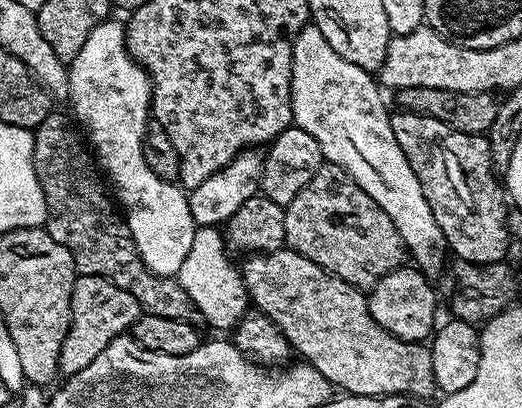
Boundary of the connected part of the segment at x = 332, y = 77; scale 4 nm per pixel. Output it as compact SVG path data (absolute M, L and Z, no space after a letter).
M313 23L303 26L293 43L293 67L291 68L291 115L294 124L300 129L309 131L313 139L321 147L324 158L330 164L341 167L354 181L389 215L393 227L397 227L397 235L401 235L406 252L416 266L428 278L435 279L439 272L444 272L443 256L448 256L447 241L443 237L441 227L437 227L437 219L433 219L433 211L429 207L429 199L425 199L425 191L421 191L421 183L409 167L409 159L405 159L405 151L401 151L401 143L397 143L397 135L393 135L391 113L383 102L384 94L377 84L376 78L368 70L357 67L357 63L349 63L349 59L341 59L333 47L329 47L329 39L321 35L321 31Z

